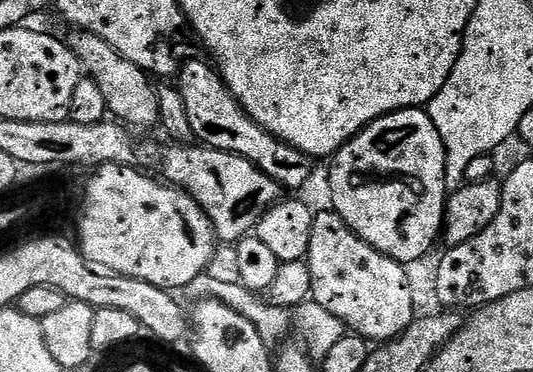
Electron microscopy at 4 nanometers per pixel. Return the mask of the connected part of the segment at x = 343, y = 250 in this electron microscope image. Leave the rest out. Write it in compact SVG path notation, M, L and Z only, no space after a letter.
M319 211L312 226L312 242L308 242L308 254L305 258L308 270L312 270L313 303L324 306L328 314L332 314L346 324L347 329L355 336L363 336L371 342L394 340L416 319L414 312L414 292L410 289L410 280L406 277L407 269L392 258L372 250L346 223L338 217L337 212Z

